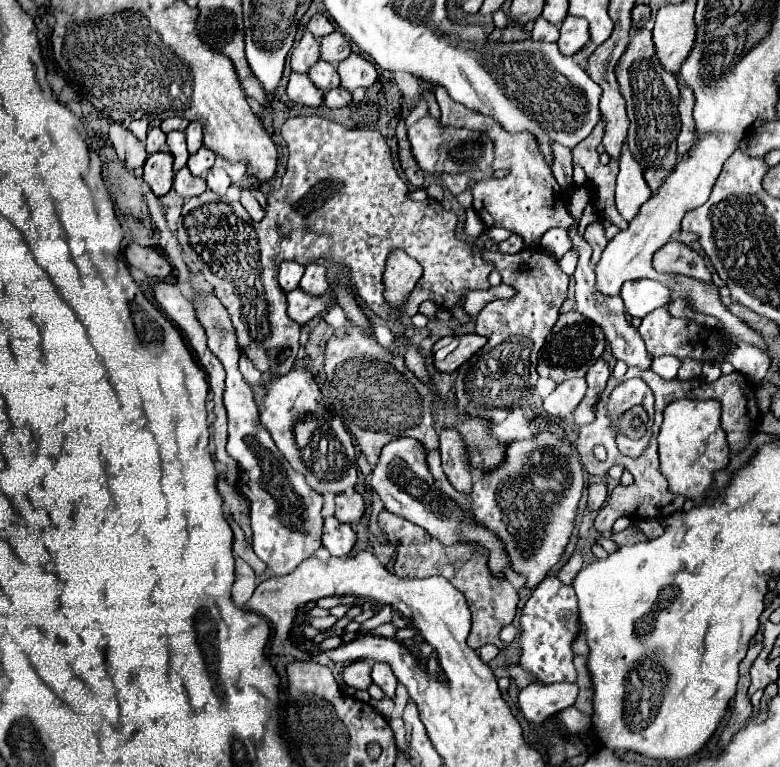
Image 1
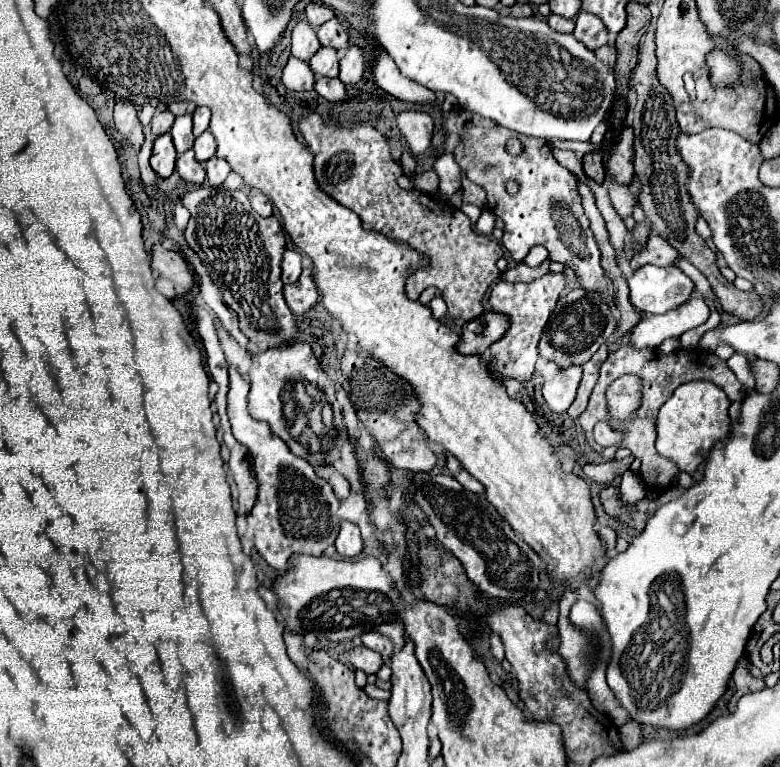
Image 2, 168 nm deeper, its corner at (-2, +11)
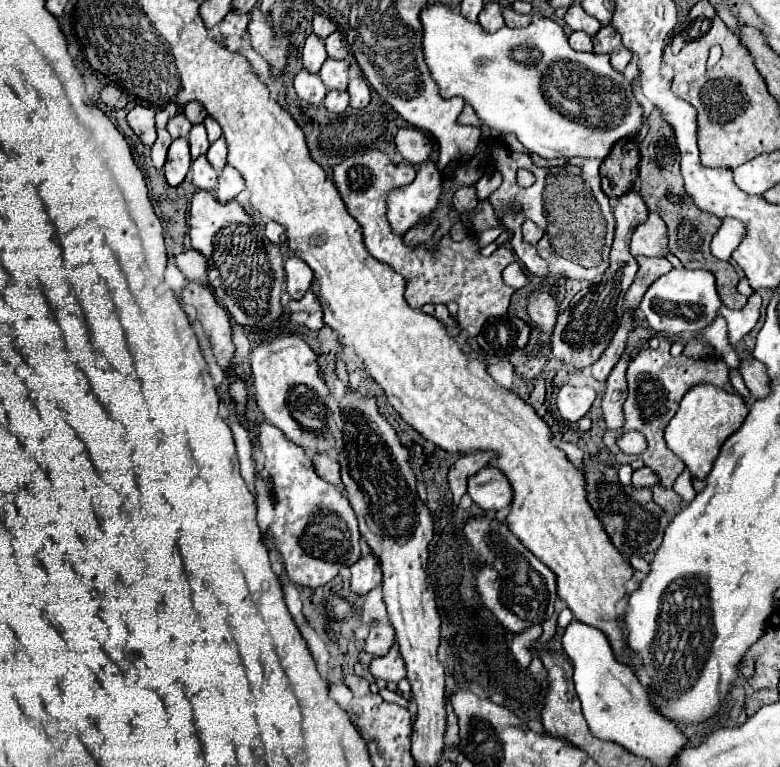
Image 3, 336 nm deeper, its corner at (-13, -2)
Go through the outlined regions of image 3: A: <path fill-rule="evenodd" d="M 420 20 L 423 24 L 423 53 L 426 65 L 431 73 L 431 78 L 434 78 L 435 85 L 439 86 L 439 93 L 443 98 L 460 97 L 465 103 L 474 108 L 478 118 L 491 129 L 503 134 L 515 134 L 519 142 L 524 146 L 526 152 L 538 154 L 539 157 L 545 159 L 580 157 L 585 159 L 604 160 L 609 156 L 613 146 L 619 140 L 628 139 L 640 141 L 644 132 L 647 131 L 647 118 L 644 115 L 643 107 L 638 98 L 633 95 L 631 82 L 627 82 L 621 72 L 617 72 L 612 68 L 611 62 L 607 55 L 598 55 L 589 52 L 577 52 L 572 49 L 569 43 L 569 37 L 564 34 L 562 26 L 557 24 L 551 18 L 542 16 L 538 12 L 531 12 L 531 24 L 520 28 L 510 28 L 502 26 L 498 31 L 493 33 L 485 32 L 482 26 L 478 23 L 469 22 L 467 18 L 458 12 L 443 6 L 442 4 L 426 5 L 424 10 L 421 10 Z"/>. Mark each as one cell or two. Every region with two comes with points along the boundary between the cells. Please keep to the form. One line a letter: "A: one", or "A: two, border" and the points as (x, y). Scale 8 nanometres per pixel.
A: one

